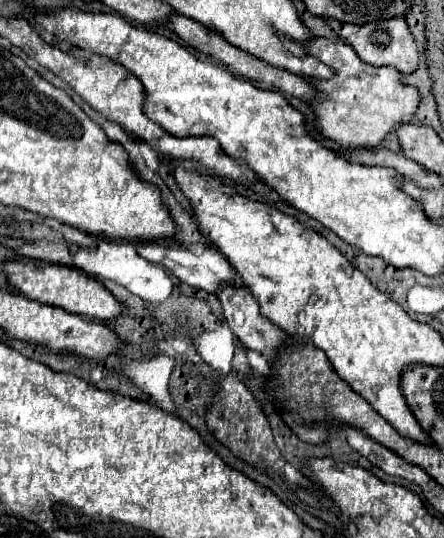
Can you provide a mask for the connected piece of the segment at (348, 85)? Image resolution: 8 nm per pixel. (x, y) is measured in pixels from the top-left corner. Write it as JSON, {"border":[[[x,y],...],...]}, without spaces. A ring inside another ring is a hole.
{"border":[[[315,38],[307,46],[297,46],[295,42],[287,42],[291,52],[297,54],[313,54],[323,64],[335,70],[331,80],[311,80],[313,86],[321,86],[325,94],[329,94],[329,102],[321,102],[321,106],[313,106],[317,116],[317,128],[323,136],[335,140],[341,148],[377,148],[389,132],[397,130],[397,126],[411,120],[421,106],[421,94],[415,86],[409,86],[401,80],[401,74],[393,68],[377,68],[361,62],[355,50],[345,42],[331,42],[327,38]]]}

